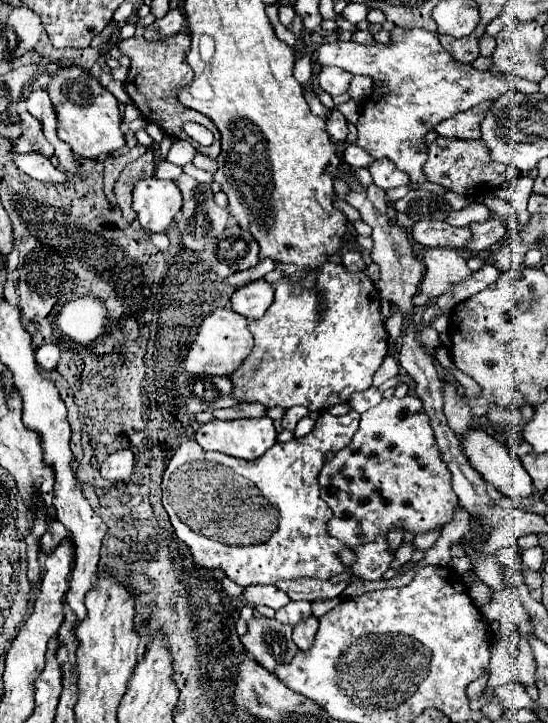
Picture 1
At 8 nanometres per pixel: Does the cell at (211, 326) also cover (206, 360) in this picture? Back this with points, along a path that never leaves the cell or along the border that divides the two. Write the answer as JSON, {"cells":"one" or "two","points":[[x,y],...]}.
{"cells":"one","points":[[211,343]]}

